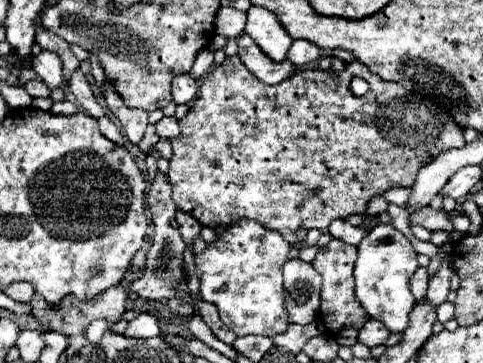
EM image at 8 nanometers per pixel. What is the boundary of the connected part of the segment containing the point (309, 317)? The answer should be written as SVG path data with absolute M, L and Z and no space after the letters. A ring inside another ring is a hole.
M292 258L284 266L284 300L294 324L312 324L318 318L322 276L310 262Z

